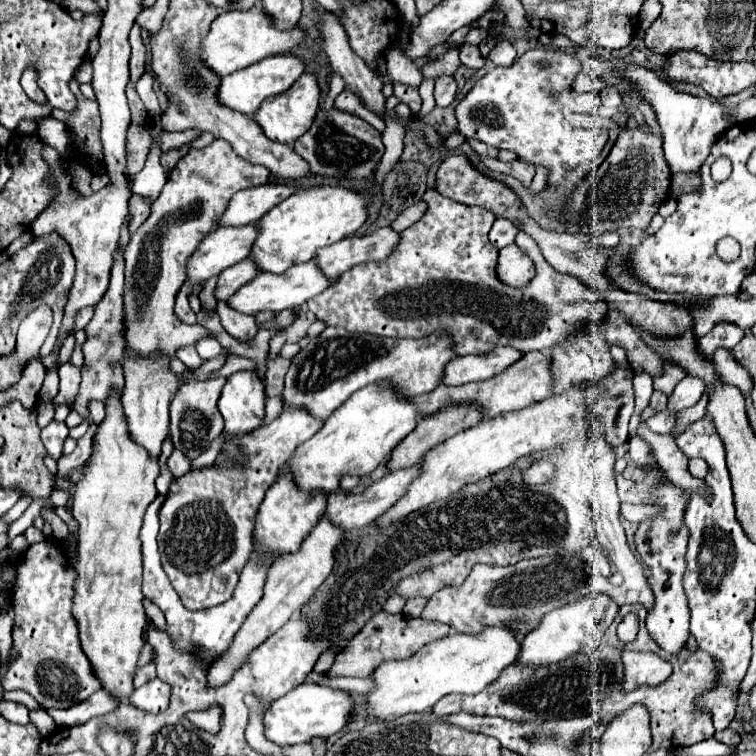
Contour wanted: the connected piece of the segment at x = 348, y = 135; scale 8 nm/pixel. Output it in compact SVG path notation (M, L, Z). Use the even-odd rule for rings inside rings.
M331 109L329 113L317 113L311 131L295 141L295 151L311 165L311 171L317 175L363 179L377 169L377 163L383 155L383 143L381 133L369 123L345 111Z

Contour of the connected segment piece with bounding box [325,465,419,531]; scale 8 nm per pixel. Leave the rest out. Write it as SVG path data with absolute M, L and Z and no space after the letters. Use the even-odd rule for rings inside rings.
M413 465L413 467L407 467L407 469L387 473L383 479L375 481L363 493L331 493L329 499L327 499L325 513L333 523L337 523L345 531L361 529L361 527L369 525L369 523L373 523L375 519L379 519L379 515L383 515L383 511L389 511L403 497L403 491L407 491L411 479L415 479L417 473L419 473L419 467Z

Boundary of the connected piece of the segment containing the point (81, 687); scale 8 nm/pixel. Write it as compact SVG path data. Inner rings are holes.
M41 541L31 545L21 561L15 563L15 581L13 581L13 609L15 609L15 625L13 625L13 647L19 651L19 657L1 677L3 689L21 689L27 691L43 709L57 707L67 709L75 703L85 701L99 689L99 679L93 675L89 661L81 655L77 625L71 617L71 597L73 597L73 583L75 583L75 569L67 565L65 551L61 541Z

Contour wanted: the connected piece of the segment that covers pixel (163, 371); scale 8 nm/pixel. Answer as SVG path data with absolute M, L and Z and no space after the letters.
M131 359L125 363L125 387L123 387L123 411L127 415L127 425L131 439L151 451L151 455L161 455L161 441L169 435L169 403L179 389L179 375L169 371L169 359Z

